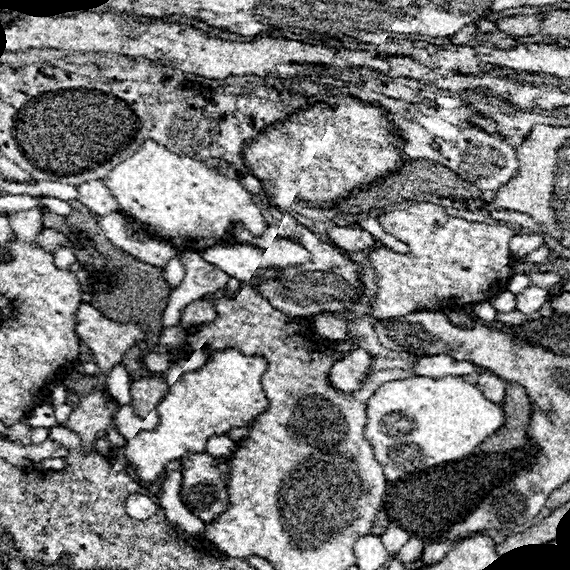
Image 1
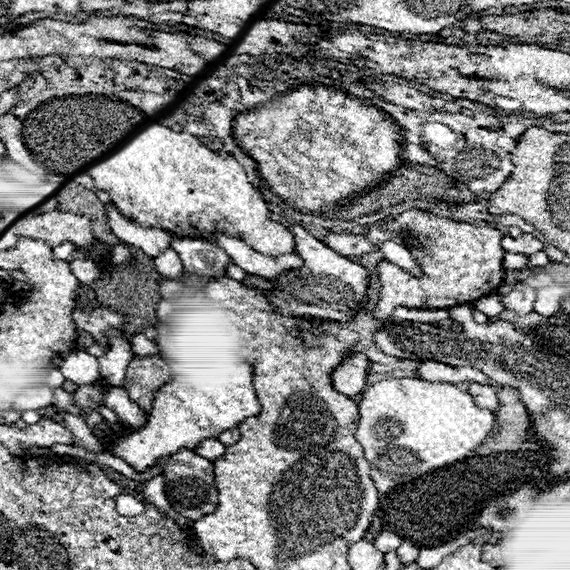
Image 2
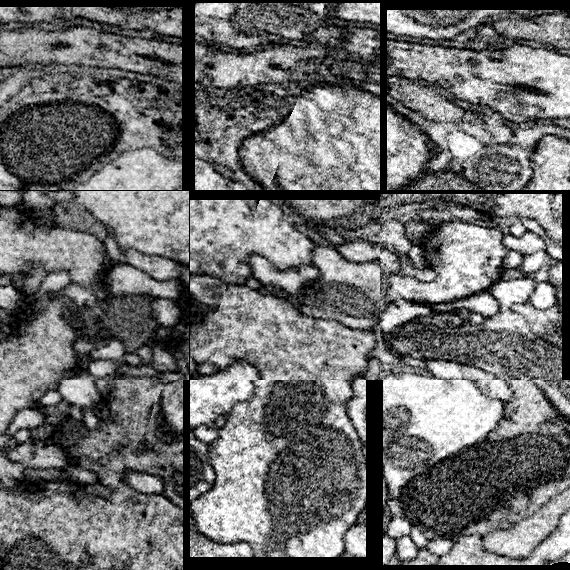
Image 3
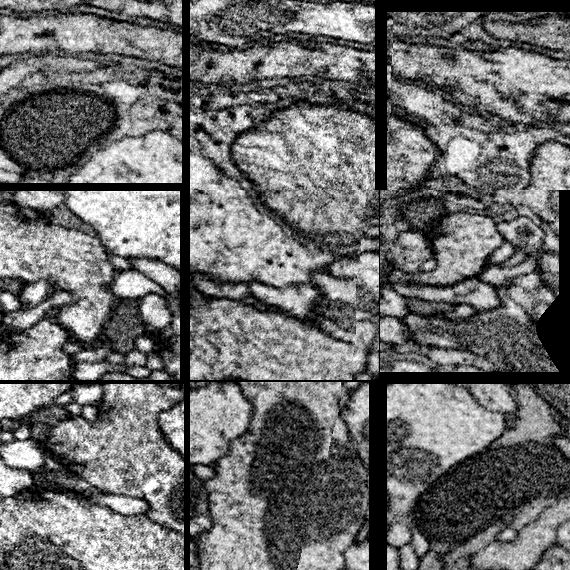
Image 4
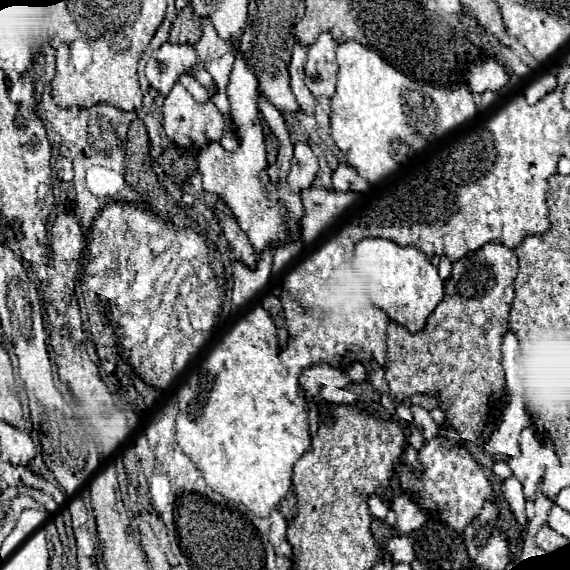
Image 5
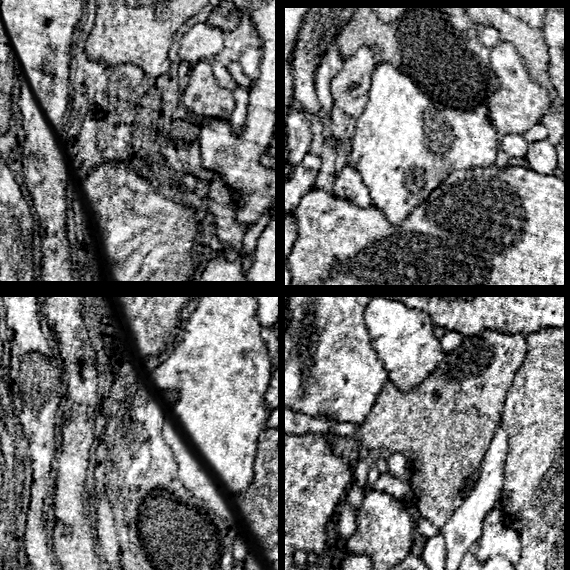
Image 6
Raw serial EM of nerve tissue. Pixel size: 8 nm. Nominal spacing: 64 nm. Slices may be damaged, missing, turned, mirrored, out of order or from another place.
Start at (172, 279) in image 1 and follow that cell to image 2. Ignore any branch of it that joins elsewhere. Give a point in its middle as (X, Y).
(170, 265)

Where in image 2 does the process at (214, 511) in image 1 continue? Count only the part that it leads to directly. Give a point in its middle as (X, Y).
(192, 489)

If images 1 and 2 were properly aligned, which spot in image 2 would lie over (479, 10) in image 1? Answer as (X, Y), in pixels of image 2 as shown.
(467, 9)

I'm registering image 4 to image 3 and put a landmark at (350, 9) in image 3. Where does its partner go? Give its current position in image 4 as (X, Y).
(334, 29)

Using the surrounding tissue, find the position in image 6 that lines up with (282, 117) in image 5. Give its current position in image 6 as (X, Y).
(301, 123)

